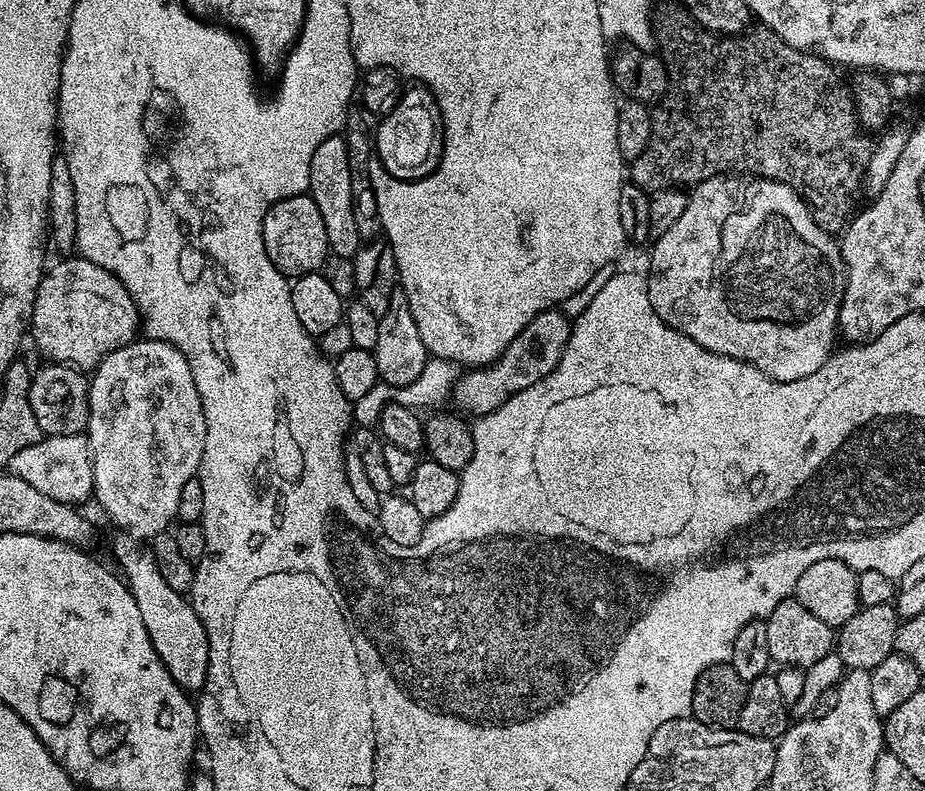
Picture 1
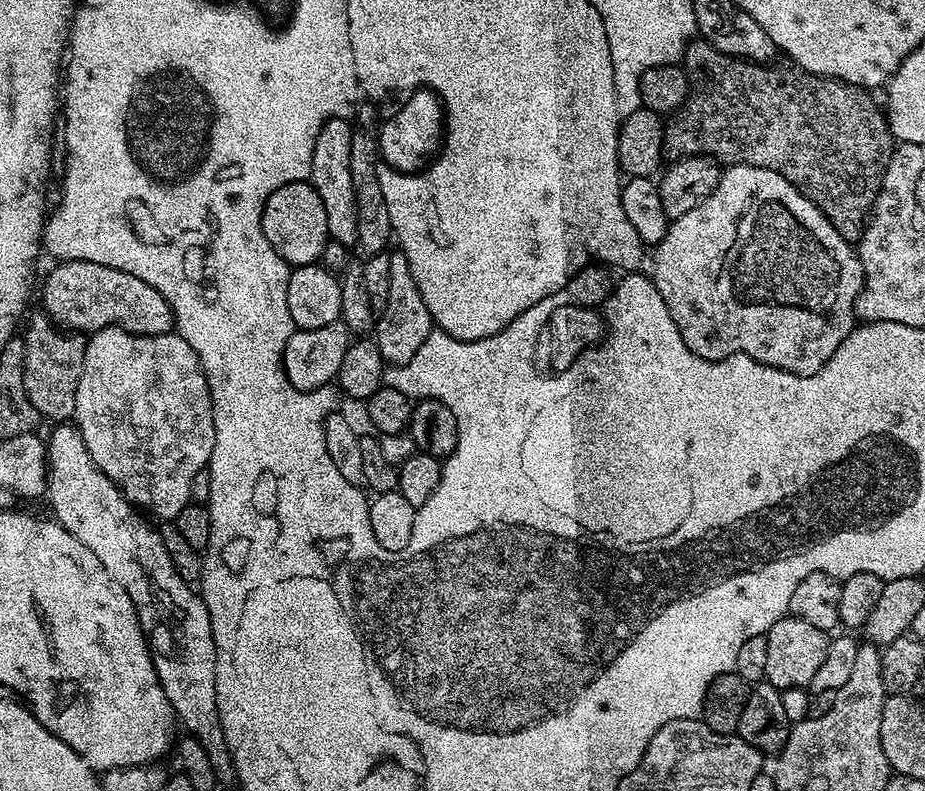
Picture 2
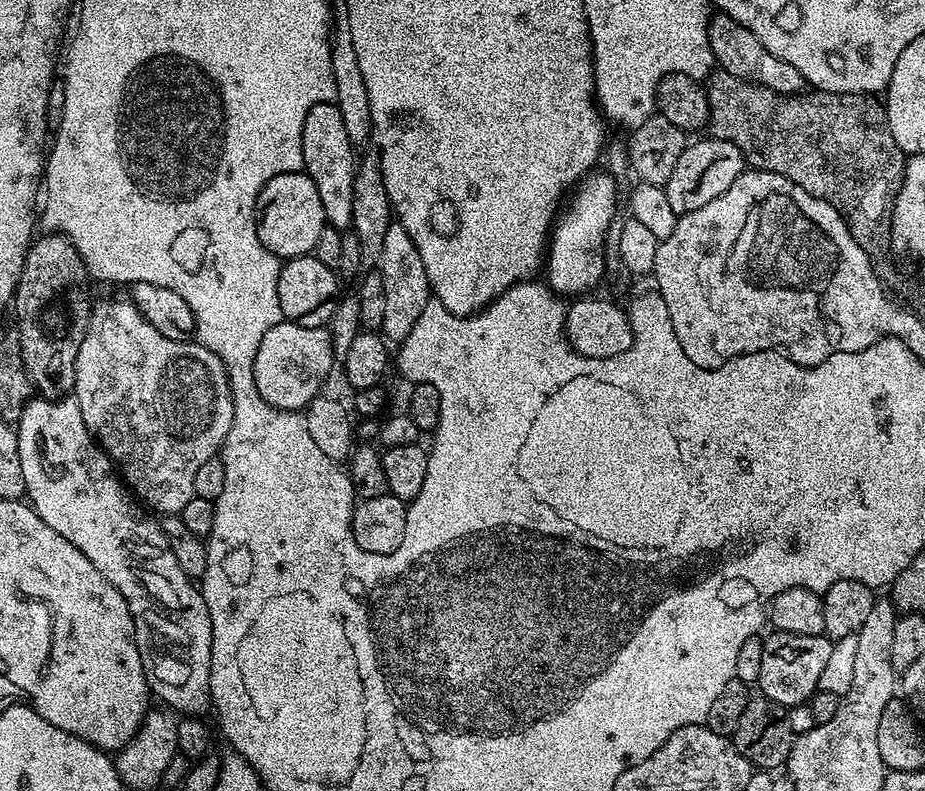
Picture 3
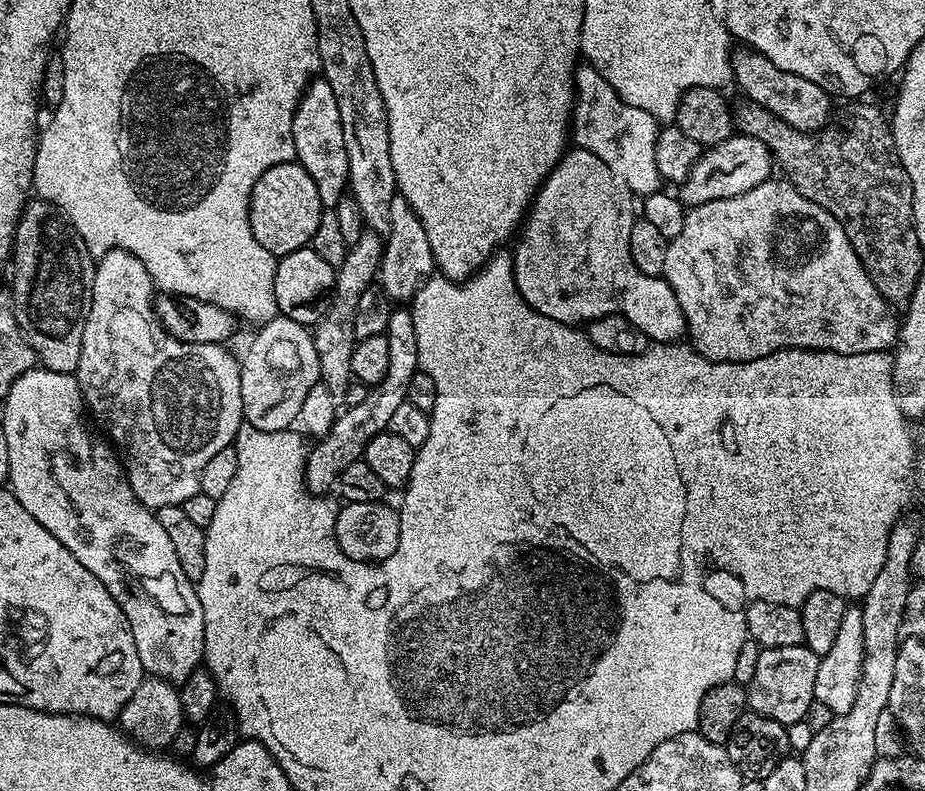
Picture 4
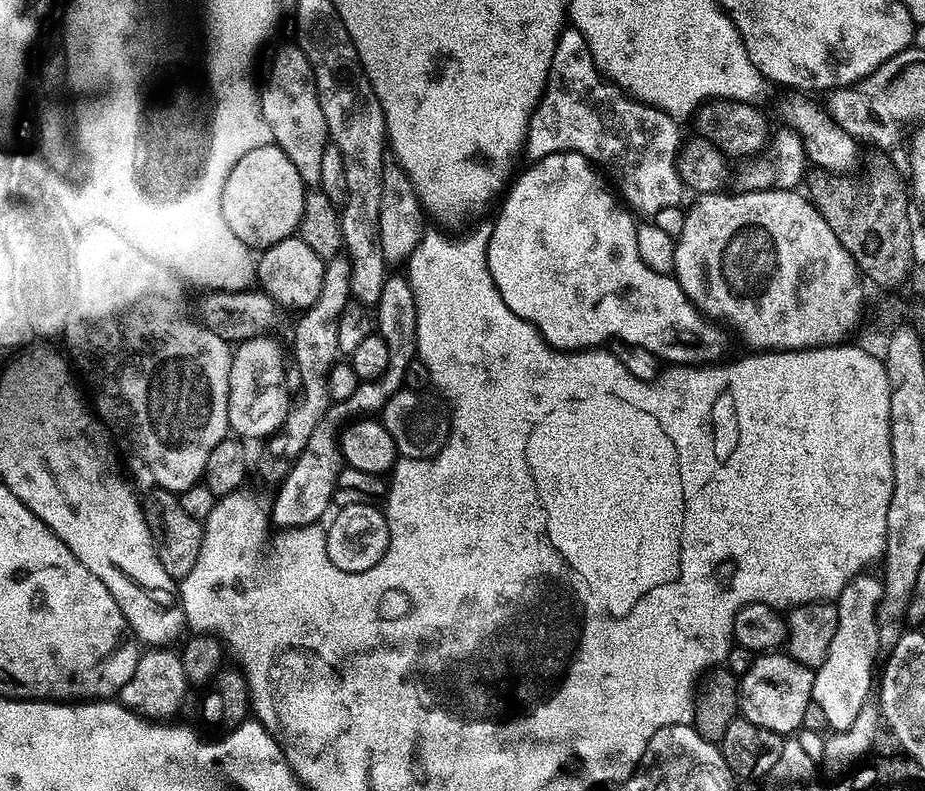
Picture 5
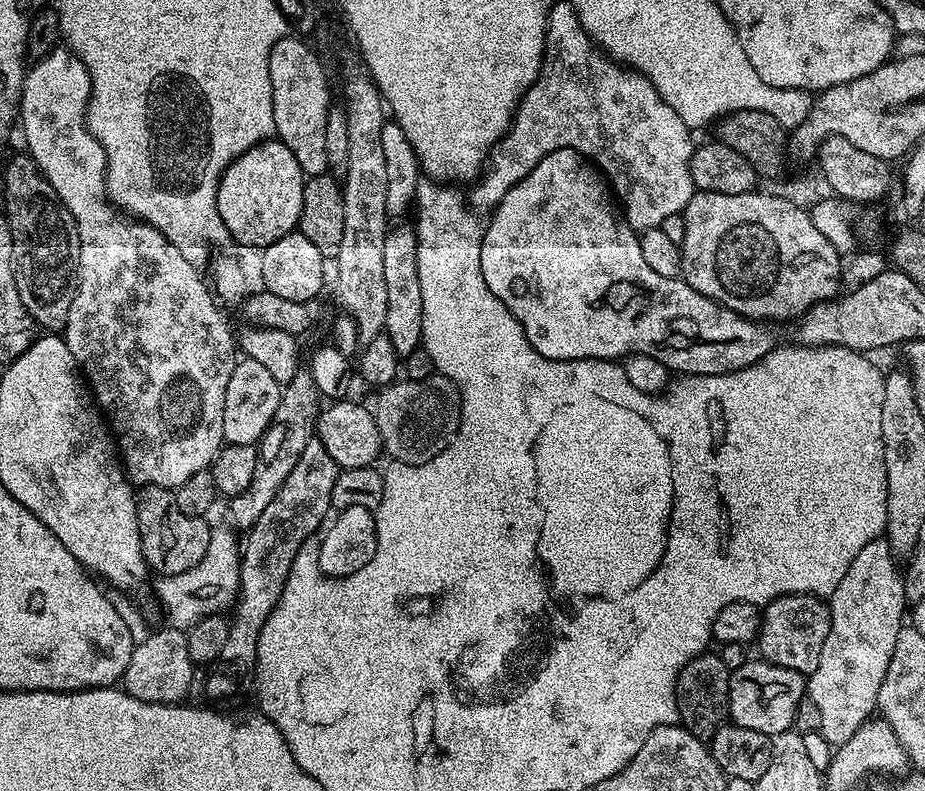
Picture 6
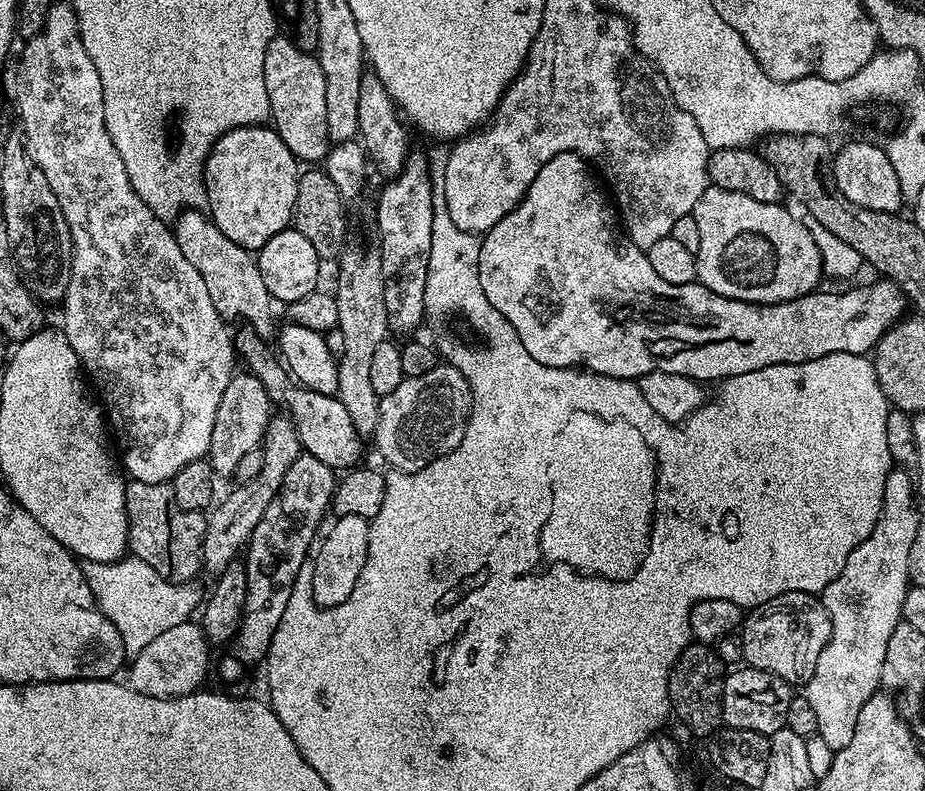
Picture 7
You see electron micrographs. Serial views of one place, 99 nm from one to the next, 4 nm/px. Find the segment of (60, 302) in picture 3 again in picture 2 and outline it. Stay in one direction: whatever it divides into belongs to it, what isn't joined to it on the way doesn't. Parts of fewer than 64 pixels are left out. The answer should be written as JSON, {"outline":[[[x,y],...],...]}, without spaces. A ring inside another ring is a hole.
{"outline":[[[42,312],[34,315],[23,335],[23,382],[30,404],[38,410],[41,419],[52,424],[67,423],[75,417],[77,388],[81,380],[85,339],[59,329]]]}

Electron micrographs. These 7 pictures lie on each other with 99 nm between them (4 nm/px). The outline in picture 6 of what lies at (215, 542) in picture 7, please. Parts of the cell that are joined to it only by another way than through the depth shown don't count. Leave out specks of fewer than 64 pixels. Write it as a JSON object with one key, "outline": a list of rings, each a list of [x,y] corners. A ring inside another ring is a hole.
{"outline":[[[300,370],[283,389],[278,410],[274,410],[274,418],[270,426],[258,441],[257,466],[254,468],[250,486],[227,501],[228,516],[237,524],[235,525],[237,529],[252,528],[254,522],[262,518],[262,510],[266,510],[266,506],[274,502],[274,494],[282,490],[282,482],[286,482],[286,478],[290,478],[290,470],[298,466],[298,458],[302,458],[302,450],[306,450],[306,442],[314,439],[316,422],[322,411],[320,403],[322,404],[321,394],[308,370]]]}

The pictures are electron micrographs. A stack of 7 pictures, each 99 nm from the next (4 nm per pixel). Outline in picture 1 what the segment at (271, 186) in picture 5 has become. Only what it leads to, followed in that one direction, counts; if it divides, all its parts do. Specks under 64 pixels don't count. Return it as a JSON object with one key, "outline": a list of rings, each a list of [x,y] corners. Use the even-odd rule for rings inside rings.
{"outline":[[[308,194],[286,198],[282,202],[274,202],[269,206],[262,226],[262,242],[266,246],[266,254],[270,254],[270,262],[274,262],[277,270],[289,278],[320,272],[323,269],[324,260],[330,255],[326,242],[326,226],[322,222],[318,202],[314,202]]]}

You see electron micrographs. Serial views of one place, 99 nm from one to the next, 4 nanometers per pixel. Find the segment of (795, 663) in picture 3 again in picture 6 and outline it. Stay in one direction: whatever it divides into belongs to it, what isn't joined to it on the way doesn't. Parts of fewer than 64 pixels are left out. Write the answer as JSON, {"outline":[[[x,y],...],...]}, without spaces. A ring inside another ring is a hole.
{"outline":[[[749,658],[741,668],[731,669],[728,678],[728,716],[731,723],[774,737],[796,723],[796,710],[806,699],[805,673],[786,670],[763,658]]]}

